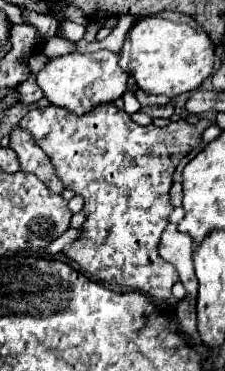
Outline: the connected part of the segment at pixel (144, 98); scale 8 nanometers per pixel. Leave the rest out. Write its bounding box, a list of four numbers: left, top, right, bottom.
[135,89,171,107]

